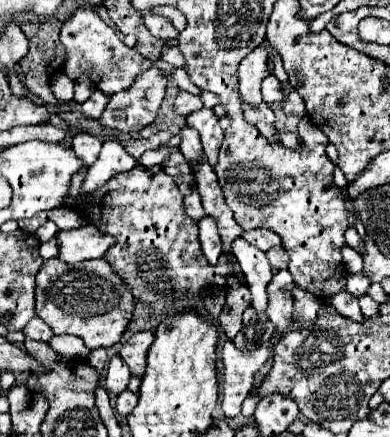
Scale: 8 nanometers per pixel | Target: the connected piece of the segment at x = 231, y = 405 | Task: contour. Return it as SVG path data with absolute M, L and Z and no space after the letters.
M229 340L223 344L223 372L221 372L221 384L223 384L223 402L221 410L225 416L237 416L241 412L241 404L247 398L253 376L257 370L263 368L263 364L269 360L269 352L275 344L269 340L267 344L251 350L251 354L237 350Z

